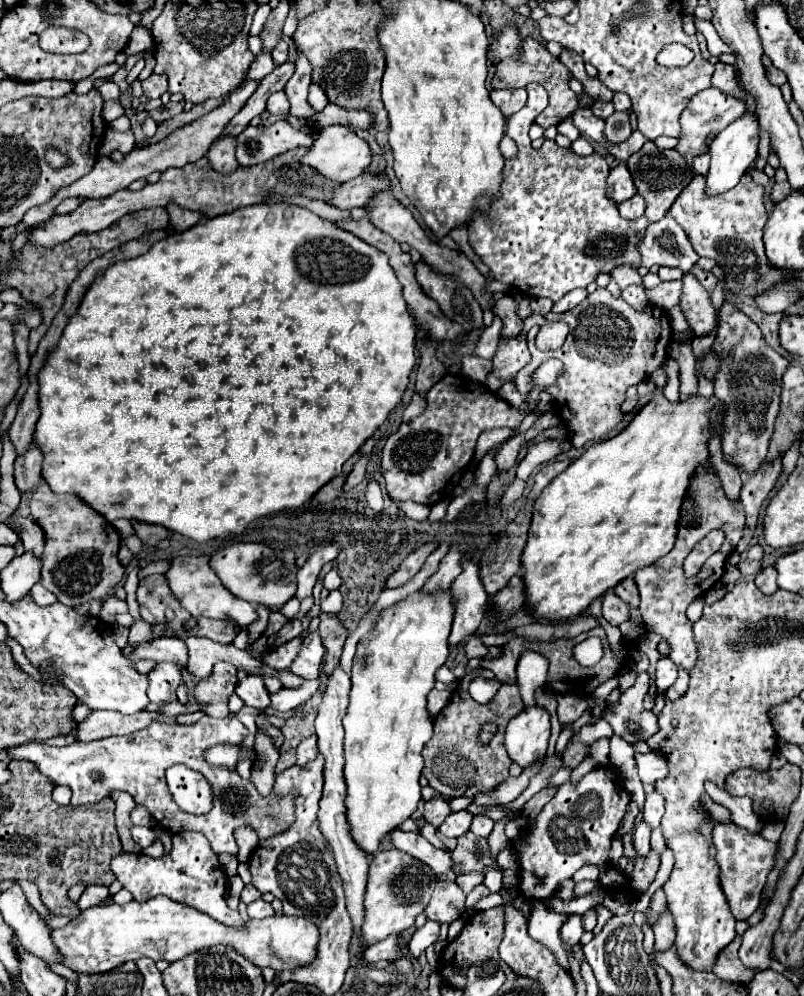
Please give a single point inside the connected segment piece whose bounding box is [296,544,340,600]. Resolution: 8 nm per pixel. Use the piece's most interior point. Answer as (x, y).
(307, 575)

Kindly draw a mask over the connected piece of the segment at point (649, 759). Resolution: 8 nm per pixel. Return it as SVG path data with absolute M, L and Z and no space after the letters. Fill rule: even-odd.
M648 752L648 754L636 754L638 762L638 774L644 786L652 786L656 780L662 780L668 776L668 764L662 752Z

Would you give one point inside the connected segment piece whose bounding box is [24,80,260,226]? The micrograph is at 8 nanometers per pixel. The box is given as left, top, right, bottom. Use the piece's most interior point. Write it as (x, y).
(188, 144)

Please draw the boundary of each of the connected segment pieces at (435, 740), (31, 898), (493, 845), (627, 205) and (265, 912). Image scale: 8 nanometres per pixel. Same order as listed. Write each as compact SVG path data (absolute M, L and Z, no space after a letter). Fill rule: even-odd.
M466 674L458 688L452 692L450 702L434 720L434 736L422 750L424 756L424 776L430 784L488 784L488 792L498 788L508 780L508 770L512 760L504 750L504 730L510 718L524 710L524 702L518 692L518 684L502 684L498 694L488 704L478 704L468 694L468 684L480 674ZM486 722L498 724L498 734L488 746L478 744L478 732Z
M20 880L20 882L16 882L16 884L22 888L26 900L28 900L36 910L38 910L38 914L42 914L42 916L50 916L50 914L46 912L46 908L44 908L44 904L42 904L42 900L40 900L40 894L38 894L38 888L36 888L34 884L24 882L24 880Z
M517 812L511 816L502 818L502 820L498 820L498 822L496 822L496 826L494 826L494 830L490 832L490 836L488 836L488 844L490 844L490 852L492 852L492 858L494 858L494 860L496 860L498 850L508 848L508 846L512 844L512 842L506 838L506 834L504 834L504 824L508 824L509 820L514 820L520 815L521 812Z
M634 196L634 198L630 198L630 200L626 200L626 202L622 202L622 204L618 206L620 216L622 216L624 220L634 220L634 218L644 216L644 208L646 208L646 204L644 204L642 196Z
M256 900L256 902L248 904L248 916L250 918L268 918L268 916L274 916L274 910L268 902Z

